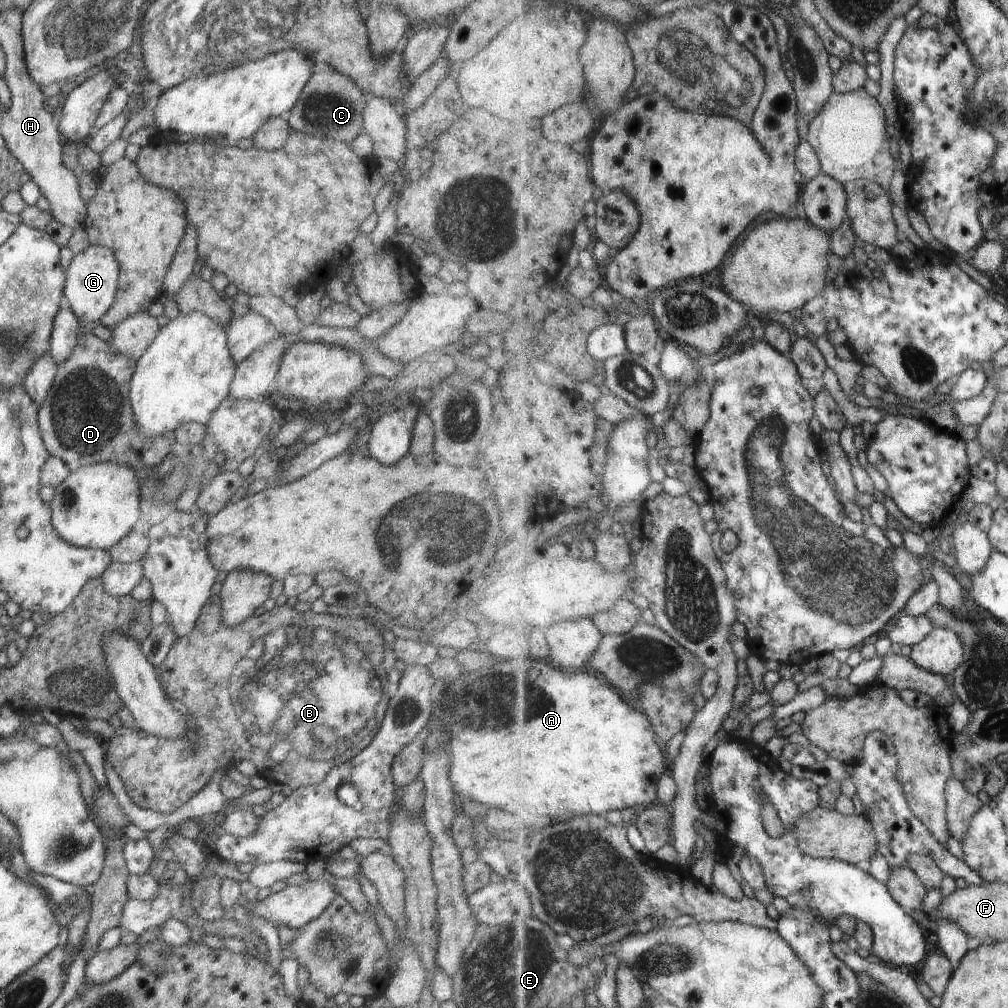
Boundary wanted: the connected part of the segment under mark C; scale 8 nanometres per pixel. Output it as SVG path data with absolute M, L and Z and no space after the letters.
M318 64L296 105L285 117L293 131L304 132L310 136L328 135L333 140L351 144L364 131L363 113L366 104L362 92L350 79L326 64Z

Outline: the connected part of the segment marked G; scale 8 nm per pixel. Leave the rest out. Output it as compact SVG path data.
M90 245L84 252L73 256L65 272L64 293L72 313L85 325L91 322L100 323L116 299L120 268L114 254L108 248Z

